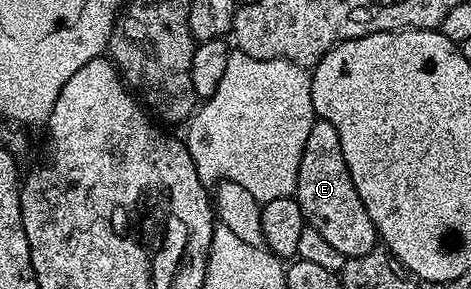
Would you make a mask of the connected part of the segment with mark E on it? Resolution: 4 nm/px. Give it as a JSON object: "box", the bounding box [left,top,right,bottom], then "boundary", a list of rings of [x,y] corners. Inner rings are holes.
{"box":[295,119,379,258],"boundary":[[[318,119],[313,121],[311,134],[307,134],[307,146],[303,146],[303,158],[299,158],[295,198],[303,210],[306,225],[319,230],[319,234],[323,234],[323,239],[330,246],[335,246],[339,254],[346,258],[365,256],[378,247],[379,237],[371,222],[371,214],[367,214],[367,206],[363,206],[363,198],[359,198],[359,190],[355,190],[355,182],[351,182],[351,174],[343,158],[343,146],[339,146],[339,134],[335,134],[335,126],[331,126],[331,122]]]}

